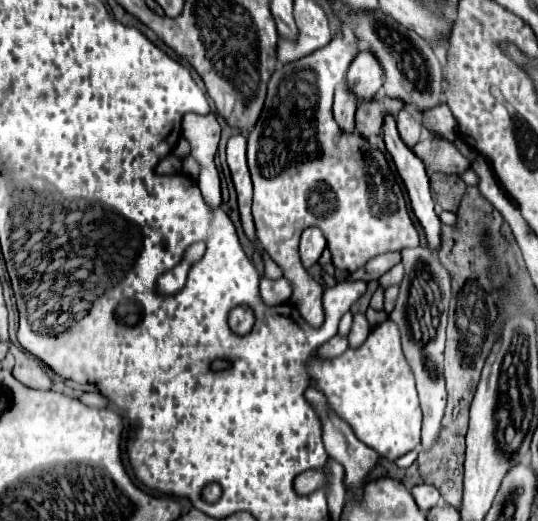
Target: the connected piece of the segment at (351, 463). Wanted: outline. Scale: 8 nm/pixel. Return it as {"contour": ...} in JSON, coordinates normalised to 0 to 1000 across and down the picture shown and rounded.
{"contour":[[[576,731],[576,747],[569,747],[565,762],[576,766],[576,777],[584,781],[584,789],[591,793],[591,800],[595,800],[595,808],[599,808],[599,823],[602,823],[602,827],[599,827],[599,843],[602,843],[602,858],[606,858],[610,873],[621,877],[628,889],[639,893],[639,900],[643,900],[643,919],[639,919],[639,927],[643,927],[643,935],[669,958],[669,954],[673,954],[673,923],[677,923],[677,916],[684,912],[684,904],[695,900],[699,881],[703,881],[703,869],[691,866],[691,862],[684,862],[677,850],[669,850],[669,846],[662,843],[654,820],[643,816],[643,808],[636,808],[636,800],[628,800],[625,793],[613,793],[613,777],[606,777],[606,758],[599,758],[595,747],[584,747],[584,731]]]}

